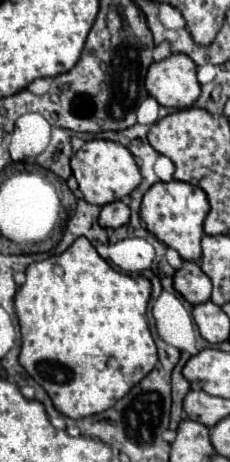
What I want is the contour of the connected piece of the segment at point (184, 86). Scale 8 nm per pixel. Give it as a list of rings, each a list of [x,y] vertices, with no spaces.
[[[184,53],[152,63],[146,81],[148,93],[164,107],[186,109],[200,97],[200,83],[196,79],[196,65]]]

